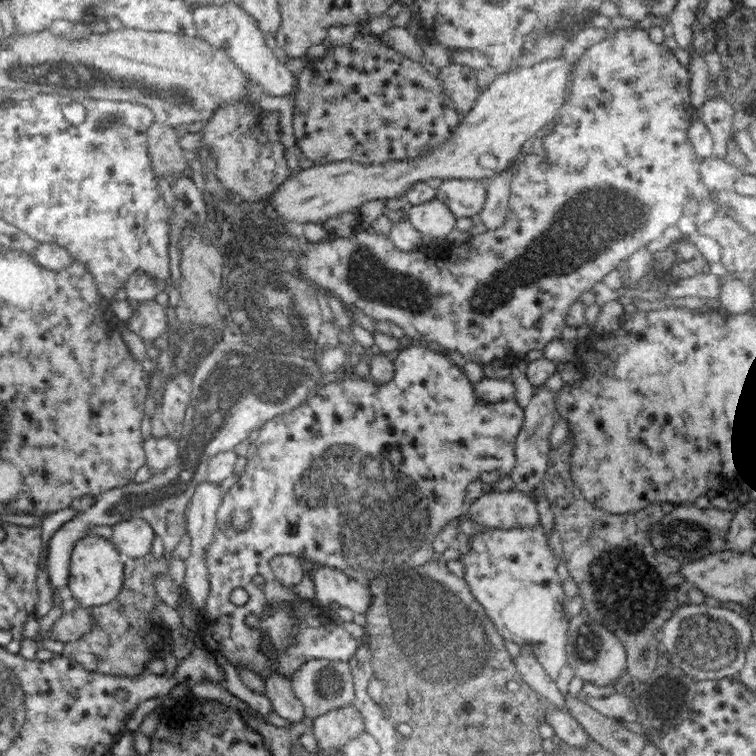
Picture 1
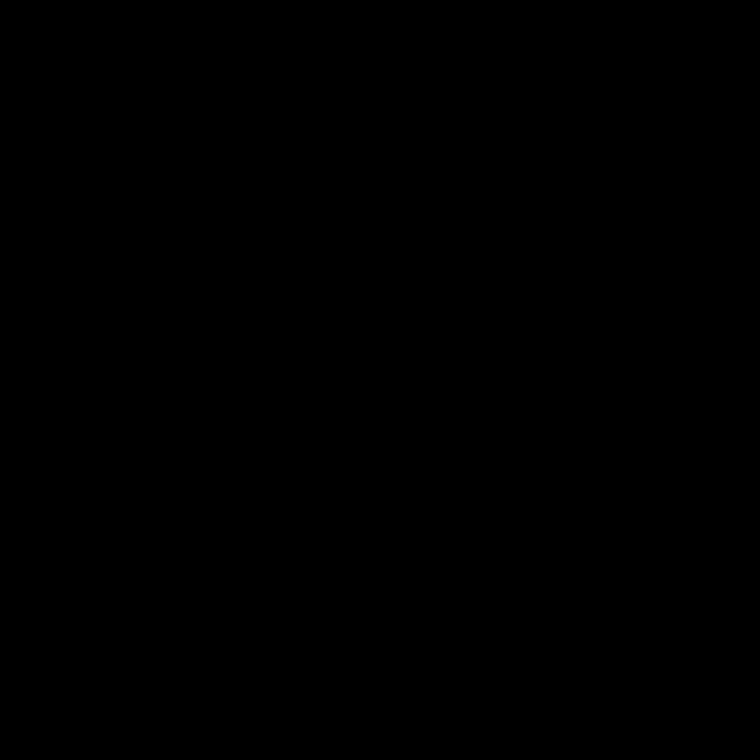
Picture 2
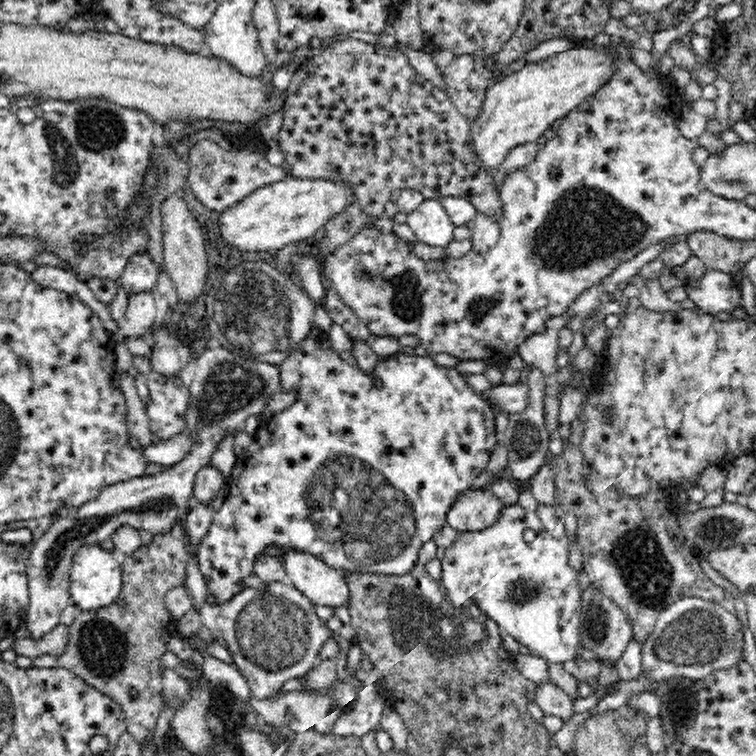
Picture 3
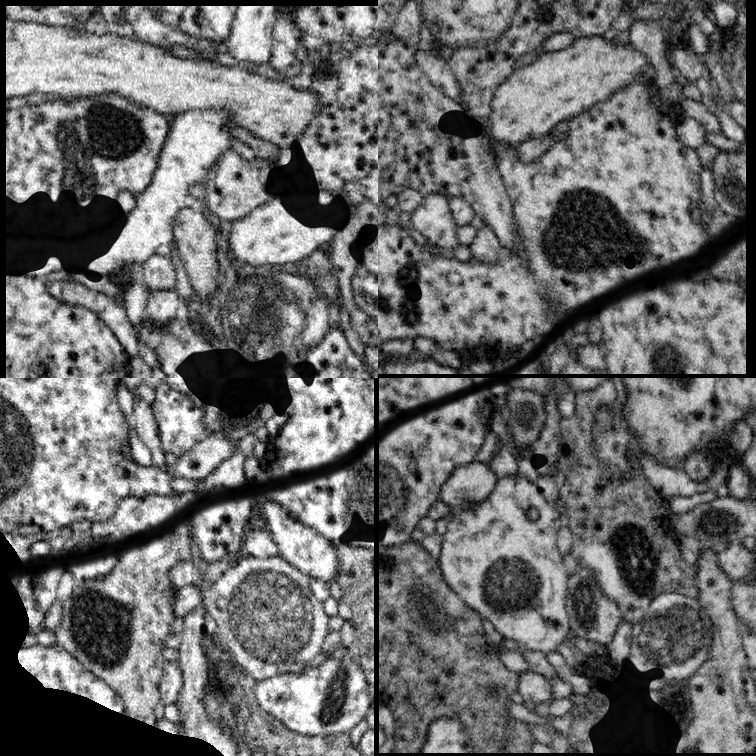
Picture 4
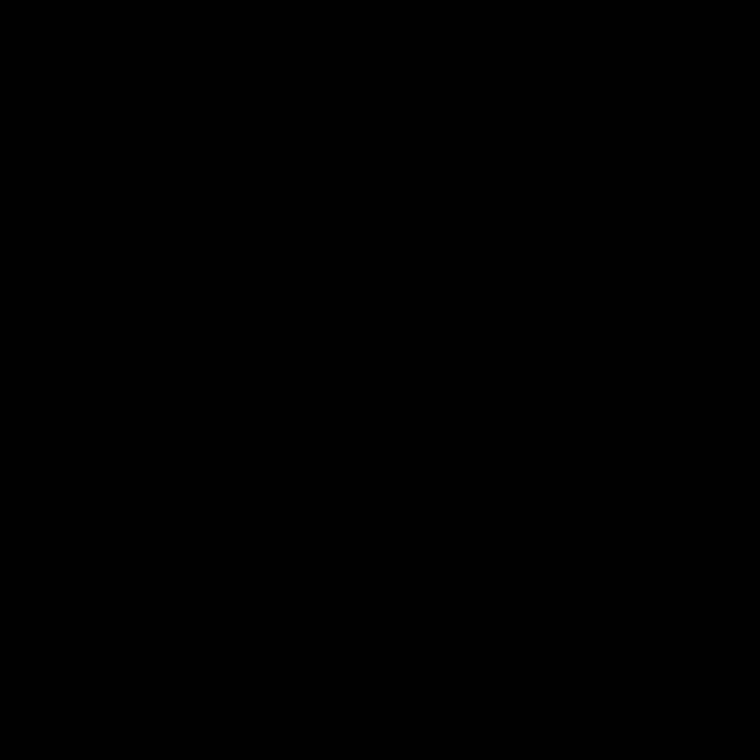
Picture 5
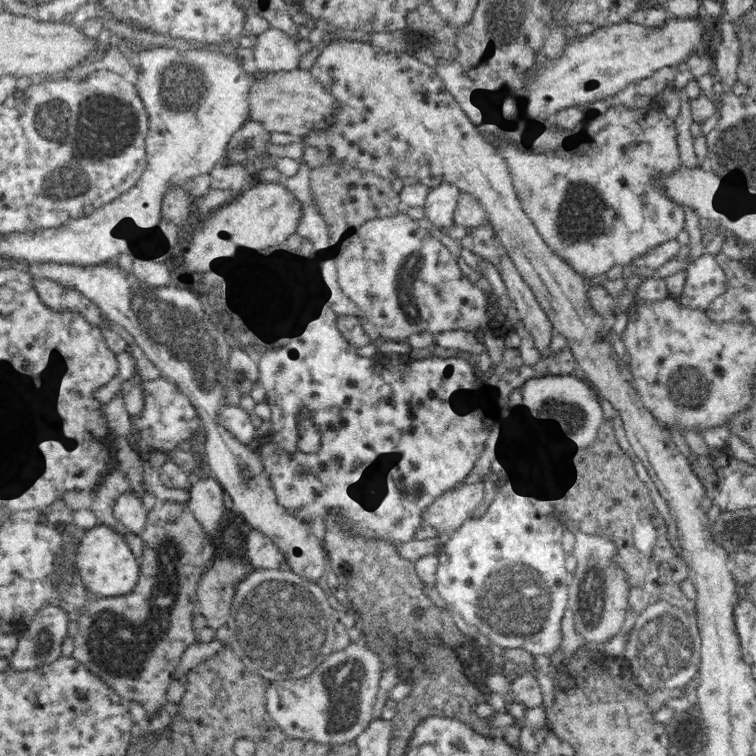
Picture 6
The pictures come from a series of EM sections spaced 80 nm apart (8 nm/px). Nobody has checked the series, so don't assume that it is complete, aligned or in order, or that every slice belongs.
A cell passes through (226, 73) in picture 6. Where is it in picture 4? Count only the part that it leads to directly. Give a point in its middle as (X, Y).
(197, 141)

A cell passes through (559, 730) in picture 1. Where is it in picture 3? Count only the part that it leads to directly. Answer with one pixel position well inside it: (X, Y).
(551, 699)

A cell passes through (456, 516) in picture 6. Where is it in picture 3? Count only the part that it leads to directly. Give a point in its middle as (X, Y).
(476, 510)

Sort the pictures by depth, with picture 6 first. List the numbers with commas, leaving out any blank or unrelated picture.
6, 4, 3, 1

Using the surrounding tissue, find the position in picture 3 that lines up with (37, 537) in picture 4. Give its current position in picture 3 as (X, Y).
(24, 522)

